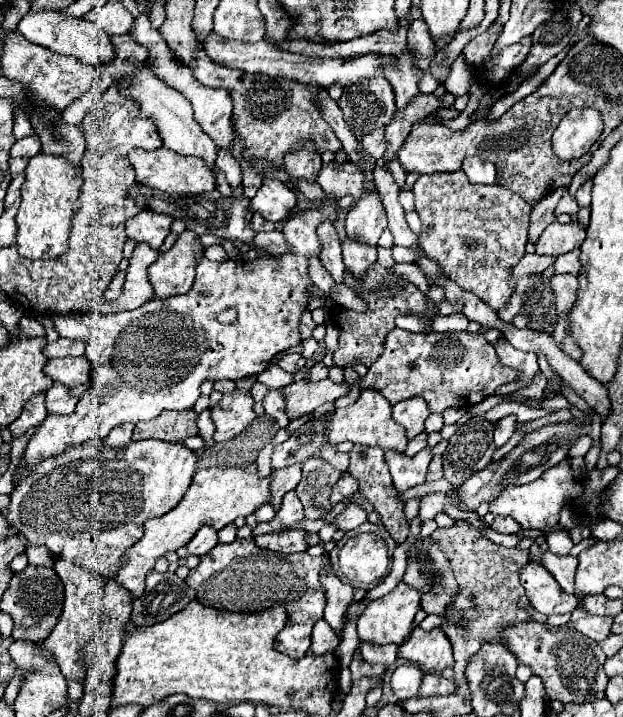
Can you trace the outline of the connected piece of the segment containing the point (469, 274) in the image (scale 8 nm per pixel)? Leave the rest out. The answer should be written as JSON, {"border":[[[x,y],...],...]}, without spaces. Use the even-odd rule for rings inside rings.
{"border":[[[463,170],[421,176],[413,186],[413,194],[415,212],[423,222],[419,242],[427,256],[437,260],[447,276],[475,292],[489,308],[503,308],[513,294],[513,288],[507,288],[507,272],[525,254],[531,206],[501,185],[467,182]]]}

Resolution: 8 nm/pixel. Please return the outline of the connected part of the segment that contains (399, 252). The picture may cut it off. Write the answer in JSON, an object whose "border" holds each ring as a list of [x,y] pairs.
{"border":[[[393,246],[393,260],[395,262],[415,262],[415,252],[411,252],[409,248]]]}

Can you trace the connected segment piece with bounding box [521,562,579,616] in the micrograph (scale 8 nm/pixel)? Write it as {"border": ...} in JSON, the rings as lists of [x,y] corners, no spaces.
{"border":[[[529,562],[523,566],[521,584],[531,606],[541,614],[565,614],[579,606],[579,598],[563,592],[559,584],[555,584],[555,578],[541,566],[541,562]]]}

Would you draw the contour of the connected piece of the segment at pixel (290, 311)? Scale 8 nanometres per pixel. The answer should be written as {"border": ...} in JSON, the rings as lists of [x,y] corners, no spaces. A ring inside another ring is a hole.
{"border":[[[333,198],[323,200],[317,204],[317,208],[307,208],[295,212],[291,218],[283,224],[283,236],[289,244],[289,252],[269,258],[255,258],[255,260],[225,260],[225,262],[211,262],[205,256],[197,260],[197,276],[193,288],[183,296],[171,296],[165,300],[149,300],[141,308],[135,308],[131,312],[117,312],[117,314],[55,314],[55,330],[59,336],[81,340],[87,348],[87,358],[93,366],[91,376],[91,388],[81,396],[77,410],[69,416],[49,414],[31,436],[17,468],[15,476],[27,474],[33,466],[37,466],[41,460],[59,456],[67,448],[83,444],[95,436],[105,438],[111,428],[123,424],[123,422],[141,422],[151,420],[159,416],[163,410],[189,410],[197,402],[201,394],[201,384],[205,380],[215,378],[227,378],[237,380],[245,376],[257,376],[263,372],[269,362],[283,350],[293,348],[301,342],[299,336],[299,320],[303,316],[303,310],[307,306],[307,300],[311,298],[313,280],[307,272],[309,260],[319,258],[321,242],[317,236],[319,224],[325,220],[337,222],[339,204]],[[207,306],[223,306],[223,310],[237,310],[237,322],[233,324],[221,324],[215,316],[207,314]]]}

